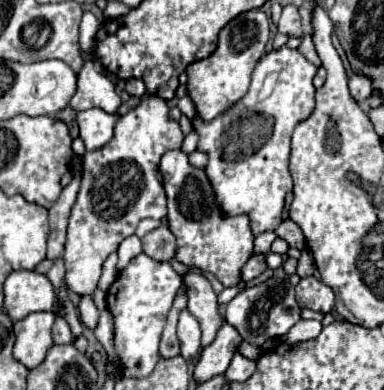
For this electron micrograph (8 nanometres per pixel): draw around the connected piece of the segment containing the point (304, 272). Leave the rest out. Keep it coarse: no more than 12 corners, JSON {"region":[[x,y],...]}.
{"region":[[303,250],[297,266],[297,276],[313,276],[313,256]]}

